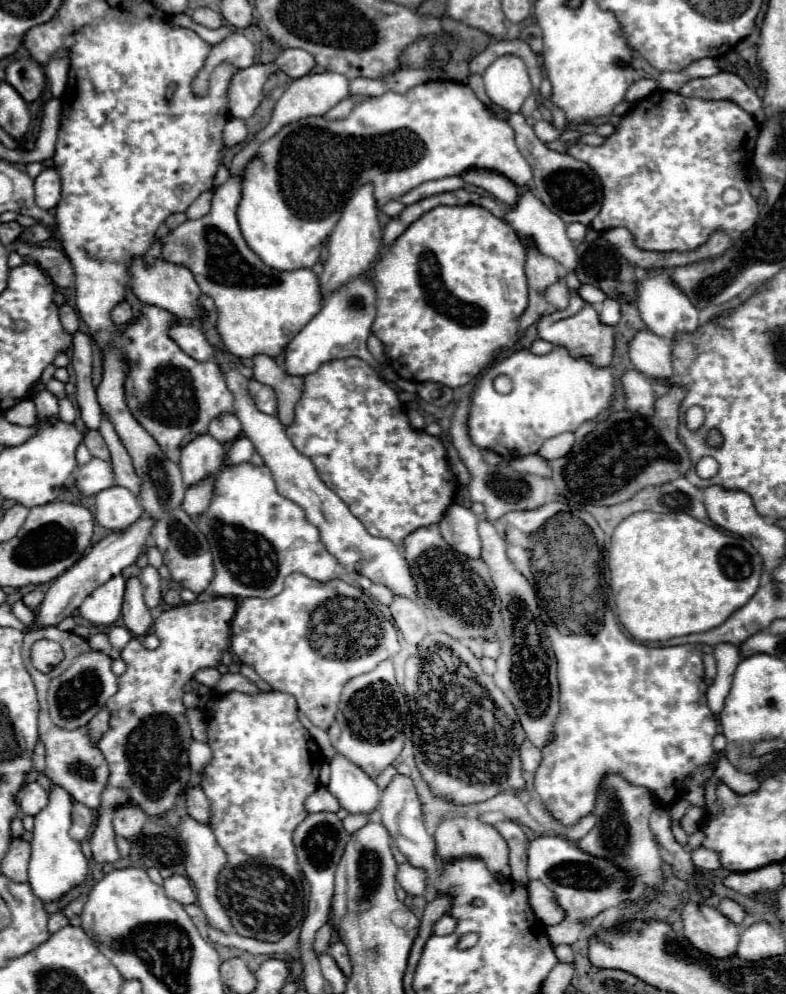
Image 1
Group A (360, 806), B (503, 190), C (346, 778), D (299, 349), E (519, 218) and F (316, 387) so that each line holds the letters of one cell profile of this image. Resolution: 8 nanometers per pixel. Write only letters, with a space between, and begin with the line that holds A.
A C
B
D
E
F

